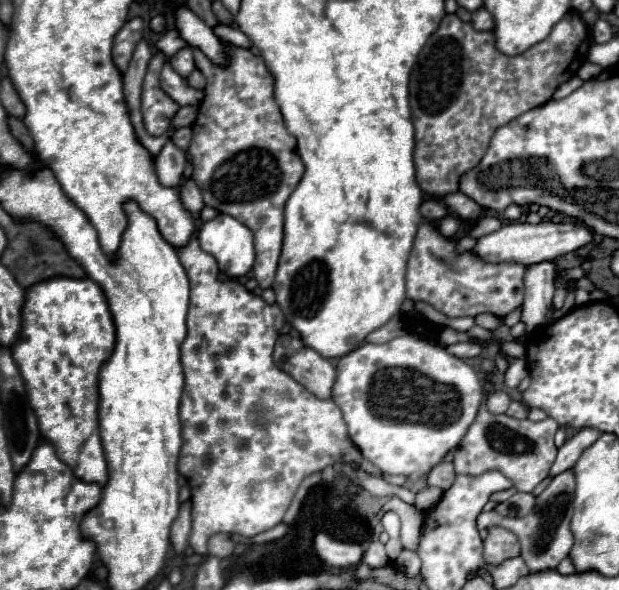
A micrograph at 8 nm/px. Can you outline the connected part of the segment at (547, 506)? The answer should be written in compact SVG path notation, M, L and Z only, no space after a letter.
M567 469L565 473L559 473L557 477L551 479L547 489L537 497L537 509L531 515L521 519L509 519L509 517L501 517L495 511L489 511L489 513L483 511L477 515L477 527L481 531L491 525L501 525L513 531L521 543L521 557L525 559L527 567L533 573L557 569L557 565L569 555L569 549L573 545L573 535L569 531L569 523L573 517L573 493L575 493L573 469Z

